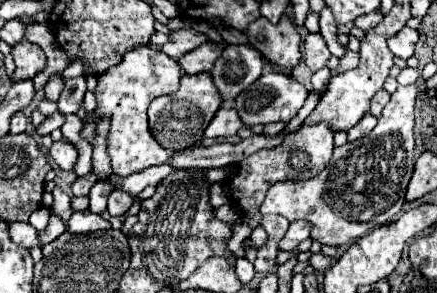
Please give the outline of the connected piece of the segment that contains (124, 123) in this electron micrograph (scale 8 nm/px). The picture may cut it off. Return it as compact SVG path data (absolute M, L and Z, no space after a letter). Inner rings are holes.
M139 47L135 51L127 51L125 59L109 67L105 75L99 77L99 85L95 89L97 97L97 111L101 117L111 117L111 131L109 131L109 157L113 173L119 177L129 177L137 171L143 171L153 165L161 165L169 161L167 151L153 139L149 125L147 125L147 107L155 97L169 95L179 89L179 79L183 71L179 63L167 57L161 49L155 47Z

